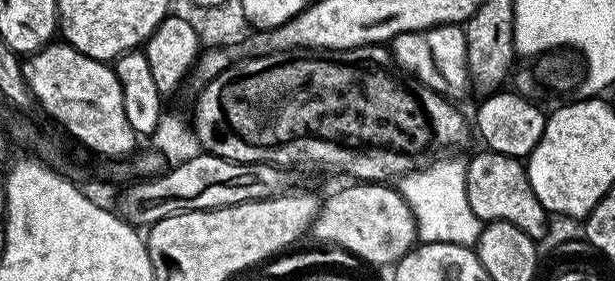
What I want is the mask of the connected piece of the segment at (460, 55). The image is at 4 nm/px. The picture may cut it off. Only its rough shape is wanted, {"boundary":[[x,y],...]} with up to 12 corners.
{"boundary":[[464,27],[392,38],[399,69],[452,100],[472,89]]}

